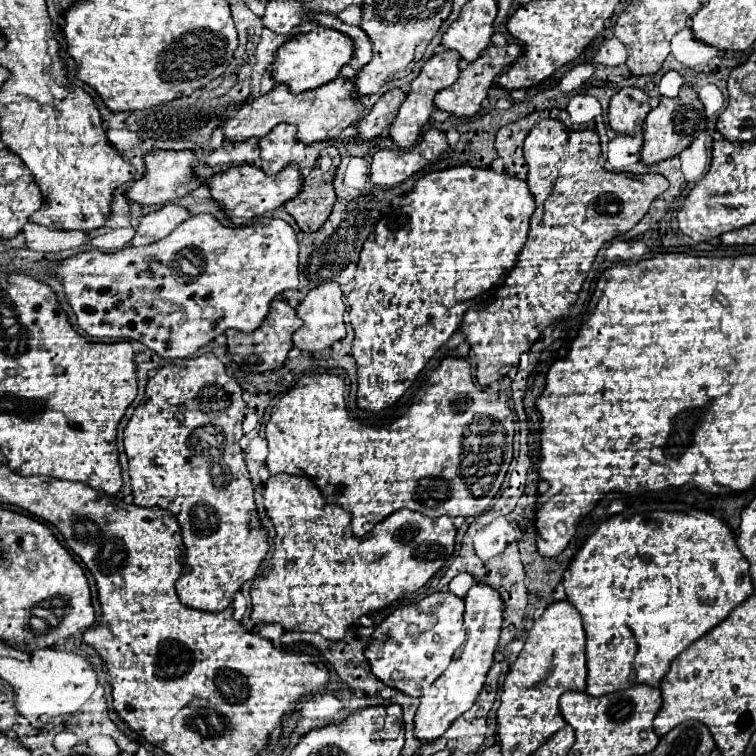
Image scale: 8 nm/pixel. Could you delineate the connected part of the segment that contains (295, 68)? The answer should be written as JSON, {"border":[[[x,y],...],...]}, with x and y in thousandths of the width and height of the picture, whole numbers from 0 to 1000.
{"border":[[[419,34],[406,45],[385,48],[364,69],[364,82],[358,85],[358,101],[364,103],[364,108],[380,111],[388,124],[403,122],[403,119],[417,119],[427,111],[443,106],[451,87],[459,85],[464,74],[467,74],[467,56],[462,48],[456,48],[440,37]]]}

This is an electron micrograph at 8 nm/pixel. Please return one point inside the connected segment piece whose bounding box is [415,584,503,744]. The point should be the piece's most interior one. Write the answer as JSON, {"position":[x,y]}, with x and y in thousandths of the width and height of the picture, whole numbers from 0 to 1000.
{"position":[601,915]}

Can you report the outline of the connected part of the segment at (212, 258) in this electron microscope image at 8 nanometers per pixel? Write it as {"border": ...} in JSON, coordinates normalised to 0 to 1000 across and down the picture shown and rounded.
{"border":[[[279,283],[237,296],[221,315],[197,325],[168,325],[157,333],[110,333],[73,352],[104,434],[128,447],[171,447],[192,455],[213,474],[247,474],[303,434],[335,439],[356,413],[358,397],[396,376],[396,323],[377,291],[344,287],[332,299],[292,299]]]}

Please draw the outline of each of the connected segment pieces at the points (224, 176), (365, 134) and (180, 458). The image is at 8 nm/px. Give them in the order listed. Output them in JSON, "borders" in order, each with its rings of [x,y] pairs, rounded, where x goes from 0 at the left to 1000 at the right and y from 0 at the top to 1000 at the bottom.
{"borders":[[[[324,217],[324,220],[311,220],[298,228],[282,230],[274,246],[276,246],[279,262],[298,278],[298,286],[303,286],[308,294],[327,294],[335,286],[366,278],[380,265],[390,262],[401,246],[401,238],[398,238],[393,217],[382,217],[364,233],[353,233],[345,222]]],[[[528,116],[512,119],[501,135],[491,143],[491,148],[485,153],[478,156],[478,161],[472,161],[472,185],[475,188],[485,188],[491,183],[499,180],[512,180],[515,177],[515,167],[525,153],[525,146],[530,140],[530,135],[536,132],[536,122]]],[[[274,466],[247,484],[210,487],[165,566],[179,667],[210,669],[234,680],[247,733],[247,746],[234,767],[234,788],[245,802],[274,810],[298,807],[319,772],[337,765],[356,728],[316,590],[324,553],[319,521],[311,500]]]]}

